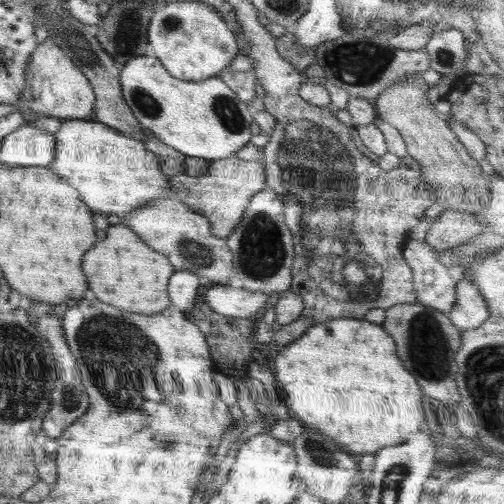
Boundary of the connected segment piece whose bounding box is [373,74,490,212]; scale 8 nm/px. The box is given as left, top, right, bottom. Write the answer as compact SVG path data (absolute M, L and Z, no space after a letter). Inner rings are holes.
M421 74L406 75L392 84L373 100L378 119L398 130L407 148L407 154L421 166L422 179L436 191L436 202L450 209L476 212L479 203L488 197L490 186L480 164L459 142L446 118L438 114L428 101L426 90L430 87Z

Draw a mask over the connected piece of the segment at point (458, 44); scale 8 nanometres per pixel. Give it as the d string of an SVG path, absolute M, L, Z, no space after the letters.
M453 27L430 38L423 48L432 69L441 75L462 73L467 60L463 33Z

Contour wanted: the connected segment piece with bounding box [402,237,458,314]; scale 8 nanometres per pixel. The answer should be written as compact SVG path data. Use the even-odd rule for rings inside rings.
M408 237L402 254L412 268L415 302L448 314L456 302L457 275L440 263L440 253L426 241Z

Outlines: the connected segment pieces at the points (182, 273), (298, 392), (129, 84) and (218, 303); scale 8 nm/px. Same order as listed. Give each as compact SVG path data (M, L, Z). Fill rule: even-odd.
M186 270L175 271L167 286L172 307L190 312L194 308L196 297L199 296L201 284L202 280L195 273Z
M337 318L317 325L312 324L300 338L274 352L273 356L276 372L275 380L286 393L288 402L285 405L292 416L300 420L307 428L318 430L320 433L332 437L342 448L345 448L350 453L374 455L381 448L392 446L392 444L404 444L404 440L407 440L414 432L418 432L422 422L425 422L426 412L422 407L422 398L424 398L425 394L420 389L417 379L402 366L402 360L396 356L396 344L394 344L392 337L386 333L381 325L366 321L365 318Z
M149 52L121 66L119 79L123 99L137 122L186 156L225 159L234 156L252 138L253 112L219 76L200 81L174 78Z
M212 285L204 291L207 305L226 317L250 317L265 306L270 294L252 292L249 289L233 288L230 285Z

